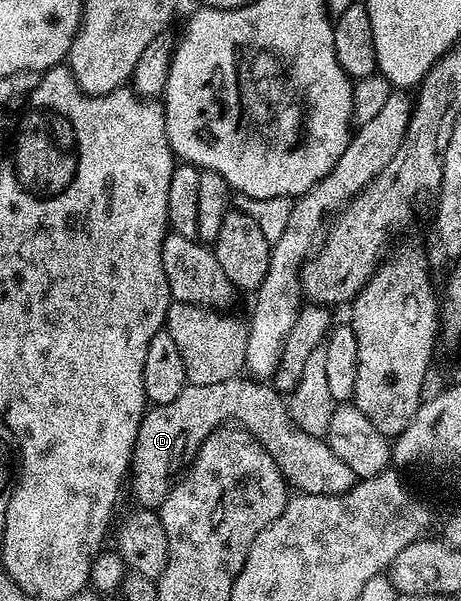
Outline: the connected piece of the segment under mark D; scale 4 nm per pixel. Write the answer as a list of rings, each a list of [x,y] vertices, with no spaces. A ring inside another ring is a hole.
[[[238,375],[232,377],[231,379],[223,379],[223,383],[207,383],[206,385],[190,385],[186,384],[183,391],[179,391],[179,395],[175,395],[175,399],[171,399],[171,403],[166,405],[153,405],[152,408],[146,412],[145,416],[141,418],[141,426],[139,427],[139,435],[135,439],[135,447],[133,448],[133,460],[131,462],[131,485],[133,481],[133,495],[137,499],[136,504],[143,509],[152,509],[154,511],[160,510],[163,499],[167,499],[171,488],[171,480],[169,481],[169,476],[172,473],[180,474],[182,470],[186,468],[192,462],[193,458],[197,456],[197,449],[204,443],[211,434],[213,434],[217,429],[228,426],[232,423],[234,426],[246,429],[260,445],[262,445],[265,450],[271,455],[271,459],[275,459],[275,463],[279,467],[279,471],[285,477],[286,482],[290,486],[293,485],[297,488],[296,492],[298,494],[310,493],[311,495],[331,495],[332,497],[339,497],[341,494],[345,493],[348,489],[352,488],[353,485],[357,484],[359,478],[353,474],[351,467],[347,467],[347,463],[343,463],[343,459],[339,459],[339,455],[335,455],[335,451],[331,451],[328,440],[313,437],[307,431],[298,429],[297,425],[291,419],[289,414],[289,407],[286,398],[282,394],[278,393],[276,389],[273,388],[272,384],[256,380],[248,375]]]

